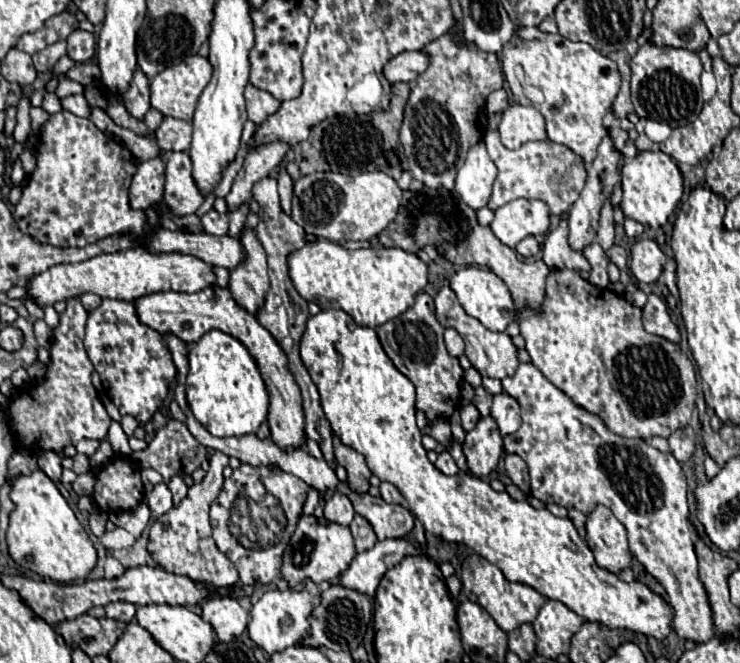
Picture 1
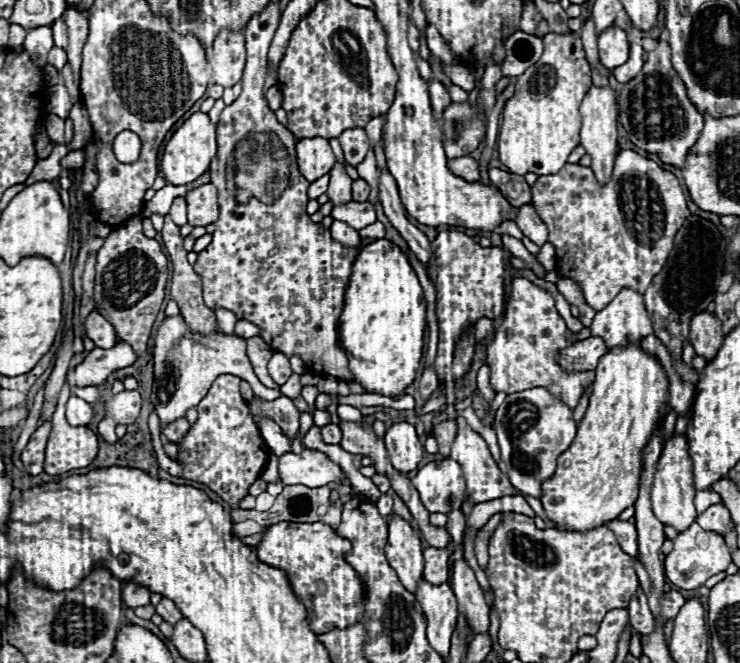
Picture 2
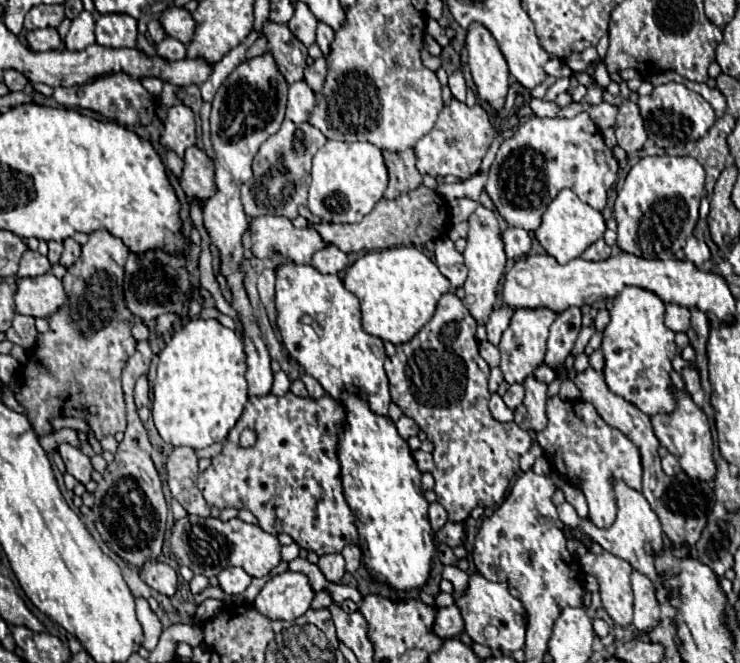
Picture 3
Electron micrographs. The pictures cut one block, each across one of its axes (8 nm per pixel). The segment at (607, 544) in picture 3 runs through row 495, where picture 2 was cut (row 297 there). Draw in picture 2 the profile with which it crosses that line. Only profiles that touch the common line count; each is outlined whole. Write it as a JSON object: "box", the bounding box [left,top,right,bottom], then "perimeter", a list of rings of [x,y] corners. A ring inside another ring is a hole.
{"box":[590,288,652,350],"perimeter":[[[624,288],[604,310],[596,312],[590,332],[592,336],[600,336],[608,350],[650,336],[652,322],[644,308],[642,294]]]}

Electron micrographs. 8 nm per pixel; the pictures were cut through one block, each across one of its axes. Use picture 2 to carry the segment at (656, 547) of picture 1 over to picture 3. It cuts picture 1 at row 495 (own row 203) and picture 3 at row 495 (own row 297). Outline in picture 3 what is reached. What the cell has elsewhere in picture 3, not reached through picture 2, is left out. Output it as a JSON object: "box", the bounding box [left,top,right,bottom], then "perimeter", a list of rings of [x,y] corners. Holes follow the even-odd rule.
{"box":[538,394,642,528],"perimeter":[[[558,394],[548,398],[548,426],[538,432],[540,448],[550,462],[552,472],[568,484],[582,490],[590,508],[590,522],[598,528],[610,528],[616,516],[614,480],[624,480],[630,488],[642,490],[642,458],[638,448],[620,430],[608,426],[594,406],[582,400],[562,400]]]}

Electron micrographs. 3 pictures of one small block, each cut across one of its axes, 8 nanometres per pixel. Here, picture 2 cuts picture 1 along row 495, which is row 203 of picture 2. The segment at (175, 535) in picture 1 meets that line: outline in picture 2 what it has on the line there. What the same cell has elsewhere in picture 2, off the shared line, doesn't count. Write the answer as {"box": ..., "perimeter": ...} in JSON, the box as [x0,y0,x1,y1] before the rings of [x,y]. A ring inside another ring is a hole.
{"box":[184,184,218,226],"perimeter":[[[212,184],[194,188],[184,198],[188,204],[188,222],[192,226],[208,226],[218,220],[218,192]]]}

